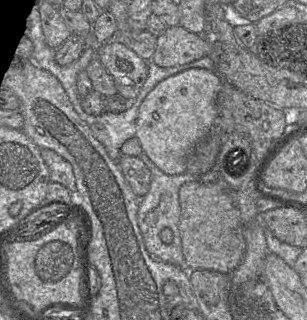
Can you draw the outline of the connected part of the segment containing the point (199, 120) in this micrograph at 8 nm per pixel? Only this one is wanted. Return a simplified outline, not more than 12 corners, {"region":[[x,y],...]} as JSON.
{"region":[[190,68],[146,95],[142,151],[168,175],[209,133],[223,79]]}

